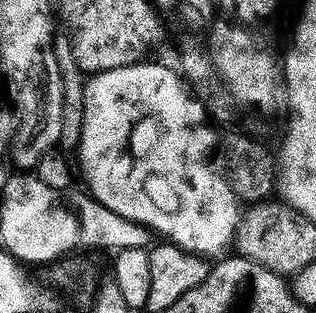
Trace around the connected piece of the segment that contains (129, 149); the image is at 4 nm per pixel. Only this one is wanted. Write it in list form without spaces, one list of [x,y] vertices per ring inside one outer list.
[[[139,64],[128,68],[116,68],[112,72],[93,75],[86,83],[86,107],[84,108],[83,140],[80,156],[82,156],[83,166],[86,168],[86,180],[90,184],[90,187],[88,187],[89,193],[93,195],[96,201],[111,209],[117,216],[135,222],[136,225],[145,226],[155,235],[158,233],[162,237],[159,239],[179,246],[187,254],[201,256],[207,260],[221,259],[229,251],[226,249],[229,246],[231,249],[235,245],[238,237],[238,226],[242,223],[244,206],[238,197],[235,183],[227,175],[227,179],[222,175],[222,170],[218,167],[217,160],[214,159],[214,153],[218,150],[218,134],[216,132],[218,130],[208,121],[207,109],[177,69],[174,69],[174,71],[169,70],[166,66],[150,65]]]

